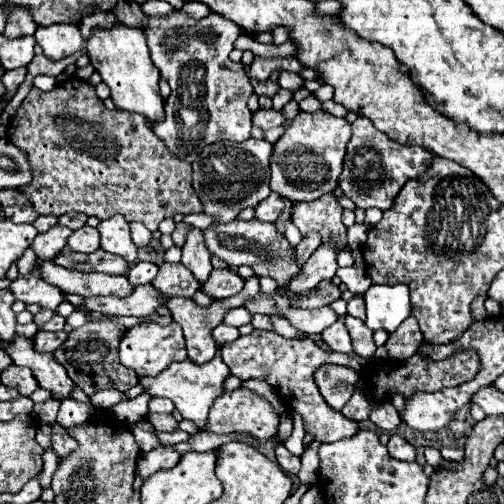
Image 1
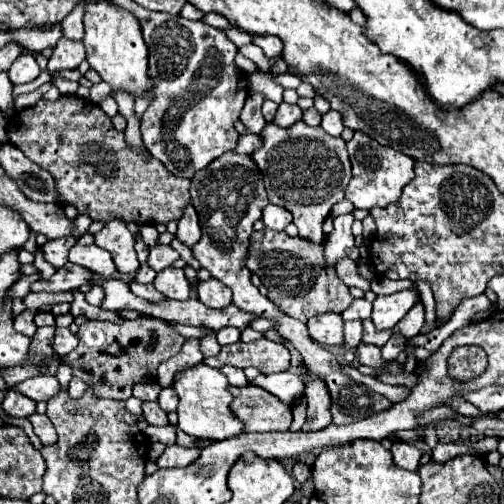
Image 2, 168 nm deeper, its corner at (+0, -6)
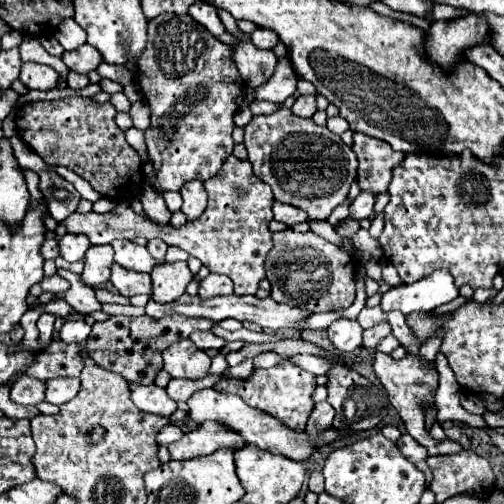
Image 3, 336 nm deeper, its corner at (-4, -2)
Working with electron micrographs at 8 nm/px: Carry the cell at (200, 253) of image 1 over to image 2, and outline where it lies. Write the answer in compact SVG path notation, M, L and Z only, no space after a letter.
M188 204L188 206L184 208L182 218L178 220L178 232L176 232L176 236L178 236L178 240L184 242L186 246L194 246L194 244L200 240L200 234L202 234L202 232L200 232L200 224L198 224L198 214L196 214L194 206Z

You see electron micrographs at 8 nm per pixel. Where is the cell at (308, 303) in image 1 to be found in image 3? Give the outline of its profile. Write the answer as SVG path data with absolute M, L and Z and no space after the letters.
M292 228L274 232L274 248L266 254L264 268L266 280L272 284L270 296L294 308L308 312L346 310L356 298L356 260L352 254L342 252L332 242L316 236L312 230L306 234L294 232Z

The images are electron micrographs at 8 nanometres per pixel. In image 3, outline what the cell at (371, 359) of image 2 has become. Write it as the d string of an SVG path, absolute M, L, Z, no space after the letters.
M436 330L426 342L424 346L420 348L420 354L418 356L404 356L402 360L394 360L392 356L388 354L382 354L382 352L376 352L374 356L374 374L378 378L378 382L382 384L384 392L388 394L388 400L390 404L400 412L400 418L408 430L408 434L418 440L430 456L438 456L438 454L456 454L456 452L462 452L464 448L458 444L458 442L452 442L452 440L444 440L444 442L436 442L434 438L428 436L428 432L424 430L424 402L430 402L434 404L434 390L438 388L438 372L436 370L428 370L422 366L422 360L434 360L434 356L438 354L440 350L440 344L444 340L444 330Z

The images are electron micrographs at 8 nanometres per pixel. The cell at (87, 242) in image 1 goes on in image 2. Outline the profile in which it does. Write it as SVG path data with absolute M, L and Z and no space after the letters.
M84 234L78 238L78 242L74 244L74 248L70 250L70 262L100 274L104 278L110 278L116 272L116 266L112 262L112 256L108 254L108 250L102 250L96 246L94 236L92 234Z

